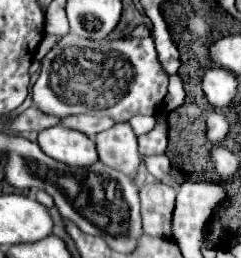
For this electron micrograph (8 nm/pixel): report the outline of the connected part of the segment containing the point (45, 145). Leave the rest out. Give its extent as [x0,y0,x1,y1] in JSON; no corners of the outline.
[39,124,99,166]

